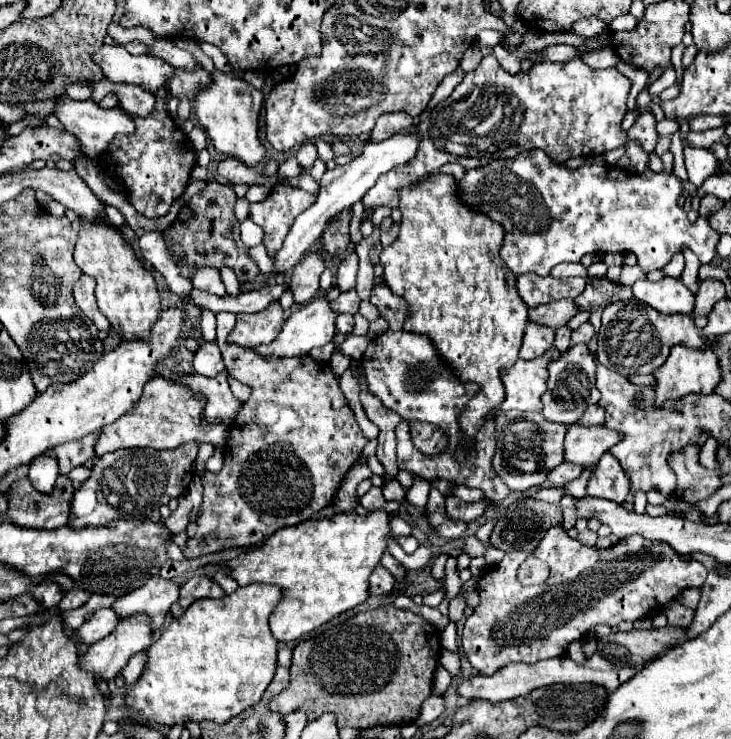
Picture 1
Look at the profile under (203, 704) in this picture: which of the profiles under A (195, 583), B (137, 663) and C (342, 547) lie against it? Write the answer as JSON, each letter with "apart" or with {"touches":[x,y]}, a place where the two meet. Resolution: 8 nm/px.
{"A":{"touches":[197,600]},"B":{"touches":[143,668]},"C":{"touches":[275,606]}}

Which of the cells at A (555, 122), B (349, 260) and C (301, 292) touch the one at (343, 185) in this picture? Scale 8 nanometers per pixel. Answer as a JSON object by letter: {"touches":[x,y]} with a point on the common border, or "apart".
{"A":{"touches":[398,165]},"B":"apart","C":{"touches":[301,260]}}

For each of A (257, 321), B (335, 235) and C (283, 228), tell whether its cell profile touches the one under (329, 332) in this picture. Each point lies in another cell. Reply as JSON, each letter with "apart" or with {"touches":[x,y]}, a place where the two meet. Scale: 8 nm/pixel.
{"A":{"touches":[274,339]},"B":"apart","C":"apart"}

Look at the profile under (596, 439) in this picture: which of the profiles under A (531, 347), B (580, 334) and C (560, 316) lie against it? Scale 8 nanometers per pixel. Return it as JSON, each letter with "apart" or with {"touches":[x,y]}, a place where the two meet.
{"A":"apart","B":"apart","C":"apart"}

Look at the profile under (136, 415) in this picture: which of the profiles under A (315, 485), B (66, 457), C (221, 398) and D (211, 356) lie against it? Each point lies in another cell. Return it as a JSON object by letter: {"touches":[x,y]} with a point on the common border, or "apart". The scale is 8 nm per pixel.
{"A":{"touches":[228,437]},"B":{"touches":[94,446]},"C":{"touches":[204,405]},"D":"apart"}

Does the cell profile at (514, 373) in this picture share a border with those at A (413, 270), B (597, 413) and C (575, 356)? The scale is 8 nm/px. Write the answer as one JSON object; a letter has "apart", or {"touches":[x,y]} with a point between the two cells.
{"A":{"touches":[502,382]},"B":"apart","C":{"touches":[546,381]}}

